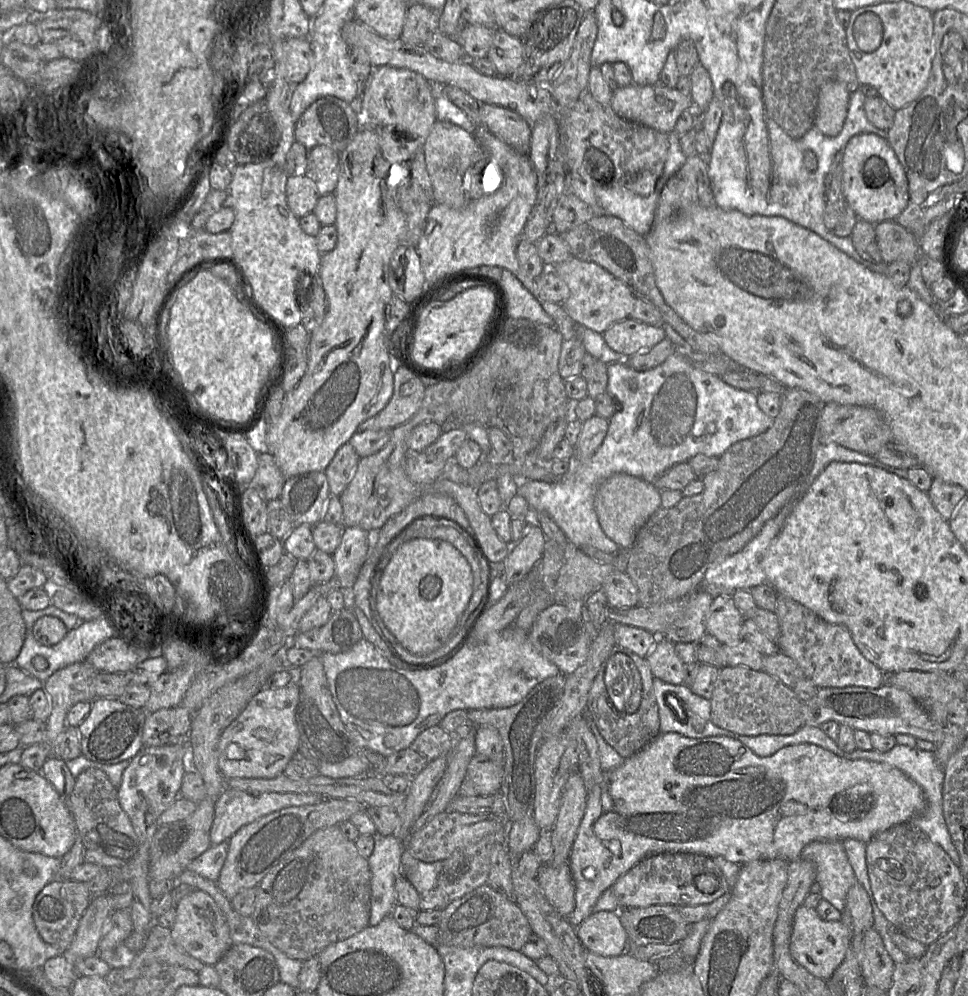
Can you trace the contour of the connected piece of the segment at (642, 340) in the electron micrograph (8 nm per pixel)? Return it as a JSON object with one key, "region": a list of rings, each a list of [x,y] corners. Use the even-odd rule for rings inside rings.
{"region":[[[626,318],[612,324],[602,336],[613,351],[626,358],[652,348],[666,337],[666,333],[663,327]]]}

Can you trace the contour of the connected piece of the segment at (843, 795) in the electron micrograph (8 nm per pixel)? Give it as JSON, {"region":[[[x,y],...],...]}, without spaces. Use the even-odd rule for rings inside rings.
{"region":[[[659,733],[641,750],[626,758],[624,762],[605,773],[601,785],[594,786],[588,793],[584,816],[569,856],[568,865],[575,886],[575,906],[568,916],[569,923],[578,927],[592,913],[600,895],[628,870],[645,857],[665,852],[691,852],[709,857],[722,856],[726,860],[742,866],[760,859],[783,859],[793,862],[800,858],[803,849],[814,841],[844,841],[848,838],[868,843],[875,835],[894,825],[911,821],[924,813],[927,802],[921,787],[896,767],[882,762],[865,759],[850,760],[818,745],[803,743],[781,748],[768,757],[756,755],[739,740],[727,736],[690,738],[679,733]]]}

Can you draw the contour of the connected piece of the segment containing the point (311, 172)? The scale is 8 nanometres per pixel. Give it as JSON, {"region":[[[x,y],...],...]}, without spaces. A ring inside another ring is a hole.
{"region":[[[325,145],[308,151],[306,175],[312,179],[320,196],[333,194],[338,180],[339,153]]]}

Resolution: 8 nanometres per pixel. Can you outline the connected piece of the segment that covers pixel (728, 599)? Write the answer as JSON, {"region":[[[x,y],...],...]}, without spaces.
{"region":[[[716,595],[710,606],[706,620],[707,634],[714,636],[722,645],[737,645],[742,641],[741,628],[744,620],[744,614],[735,606],[731,596]]]}

